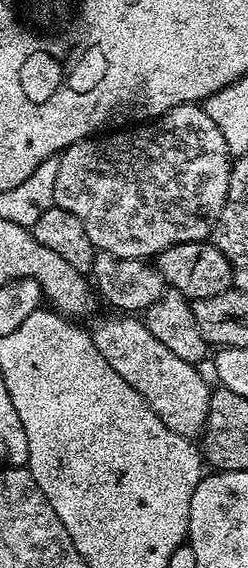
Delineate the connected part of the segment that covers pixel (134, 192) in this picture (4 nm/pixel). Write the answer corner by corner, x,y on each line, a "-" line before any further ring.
195,103
172,107
164,116
155,117
153,121
138,123
133,127
122,127
117,131
106,131
93,137
85,137
83,141
77,141
63,149
58,162
60,172
56,174
55,206
70,212
71,215
76,215
76,219
84,223
84,231
88,231
88,239
92,239
95,250
100,253
111,253
124,259
154,259
168,247
180,243
205,241
213,234
214,222
217,221
228,195
232,154
228,151
228,143
224,143
224,135
220,135
220,127
212,123
212,119
206,114
201,104

